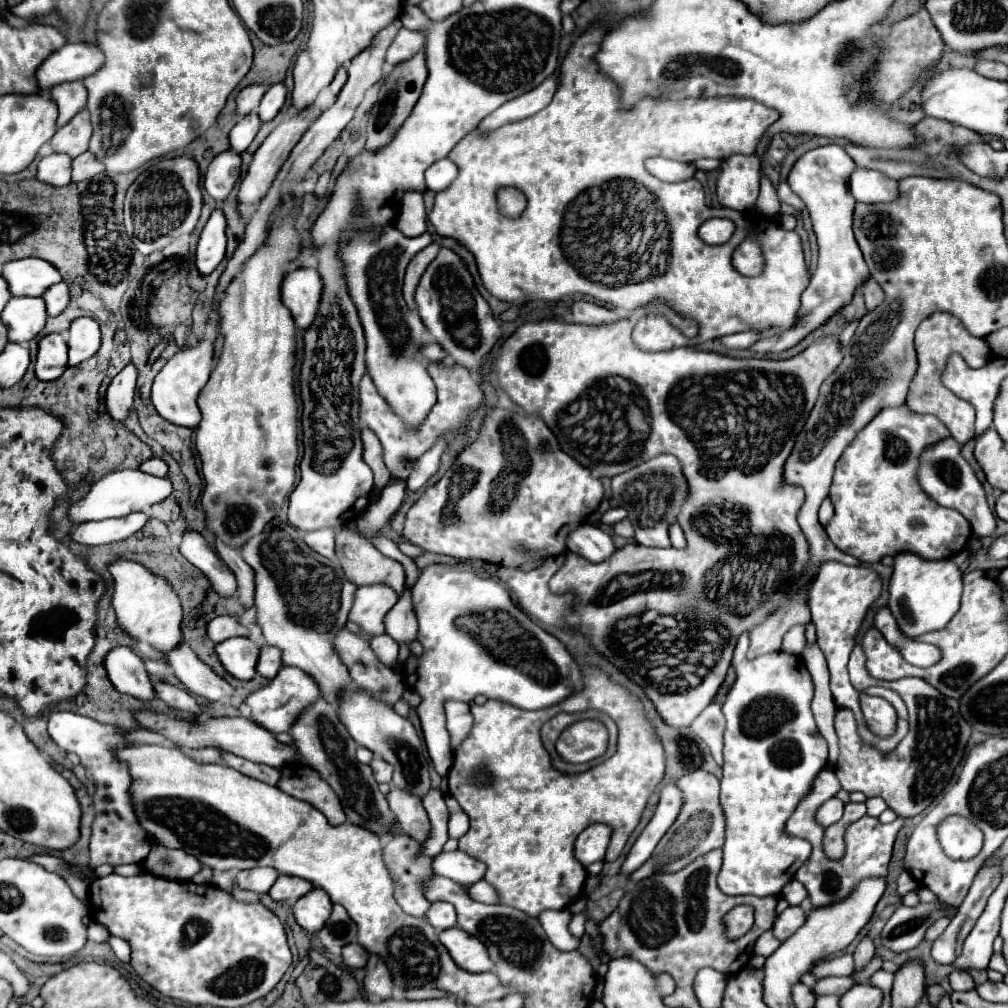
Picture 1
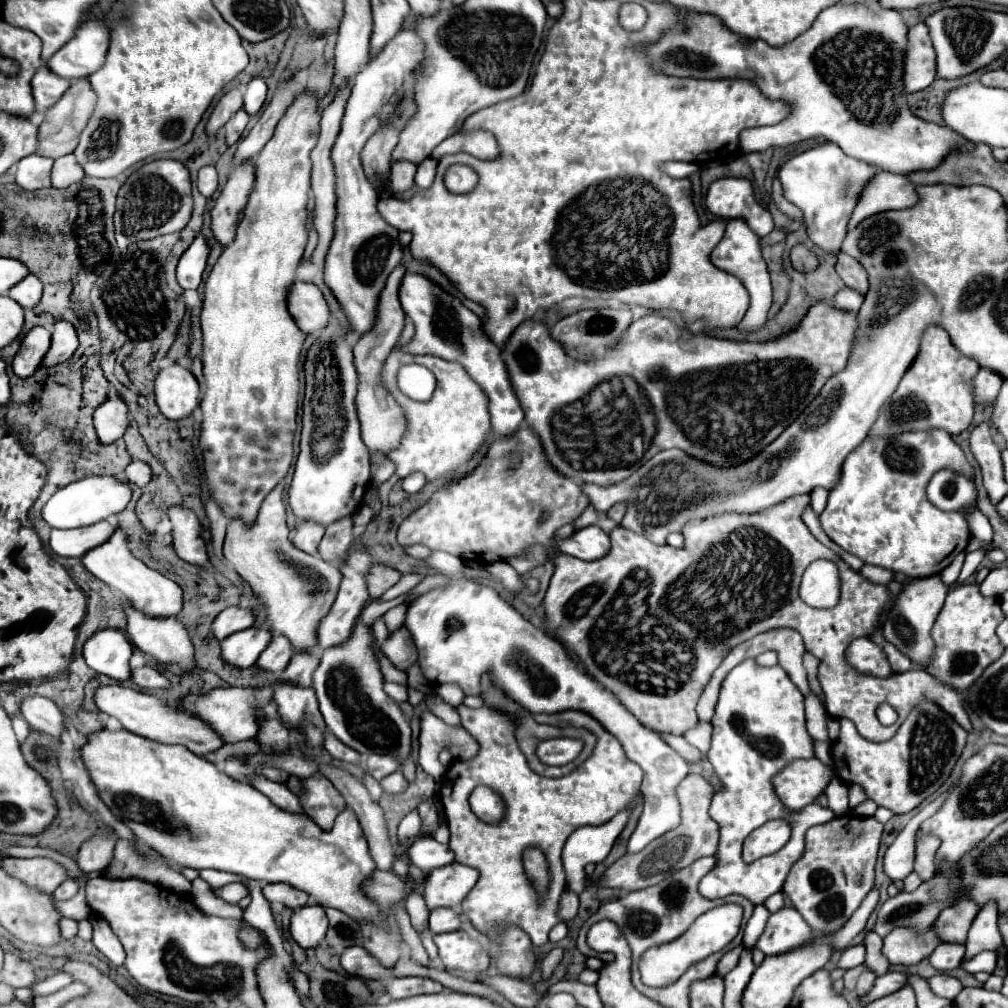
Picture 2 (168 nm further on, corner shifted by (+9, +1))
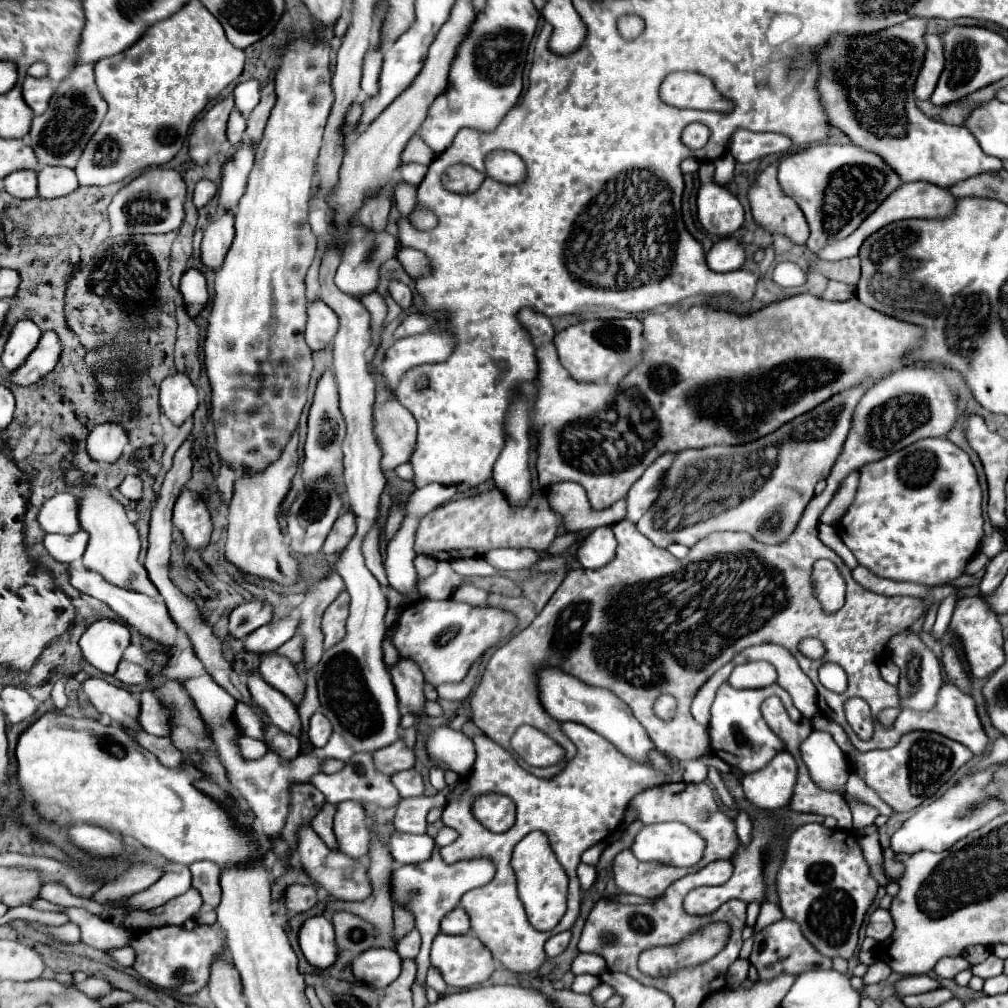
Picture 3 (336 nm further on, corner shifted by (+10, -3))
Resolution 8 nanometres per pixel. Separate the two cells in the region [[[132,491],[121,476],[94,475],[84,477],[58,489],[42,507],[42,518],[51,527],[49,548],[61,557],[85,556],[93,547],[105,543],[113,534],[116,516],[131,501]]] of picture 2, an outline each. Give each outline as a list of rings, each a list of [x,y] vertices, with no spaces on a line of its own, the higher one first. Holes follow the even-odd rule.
[[[94,475],[84,477],[58,489],[42,507],[42,518],[53,529],[73,529],[93,525],[98,521],[115,521],[118,513],[127,507],[131,501],[132,491],[121,476]]]
[[[104,520],[86,527],[53,529],[48,545],[56,555],[82,559],[93,547],[105,543],[113,534],[114,528],[113,521]]]

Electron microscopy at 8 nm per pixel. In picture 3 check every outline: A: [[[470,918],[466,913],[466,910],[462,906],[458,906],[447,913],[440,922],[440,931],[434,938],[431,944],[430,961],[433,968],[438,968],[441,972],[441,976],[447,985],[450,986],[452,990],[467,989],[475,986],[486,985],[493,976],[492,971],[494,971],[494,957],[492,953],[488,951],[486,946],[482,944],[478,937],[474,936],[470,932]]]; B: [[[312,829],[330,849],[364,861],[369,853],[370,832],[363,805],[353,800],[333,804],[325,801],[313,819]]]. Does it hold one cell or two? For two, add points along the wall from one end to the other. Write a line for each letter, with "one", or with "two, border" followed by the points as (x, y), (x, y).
A: two, border (469, 932), (466, 934), (441, 933)
B: two, border (337, 804), (332, 821), (332, 830), (337, 849)

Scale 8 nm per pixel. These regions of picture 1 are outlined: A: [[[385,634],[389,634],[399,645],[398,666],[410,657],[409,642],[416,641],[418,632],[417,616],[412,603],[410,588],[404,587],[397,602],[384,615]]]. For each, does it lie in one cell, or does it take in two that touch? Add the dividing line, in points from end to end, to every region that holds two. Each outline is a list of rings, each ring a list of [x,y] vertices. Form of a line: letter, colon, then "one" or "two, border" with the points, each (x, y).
A: one

